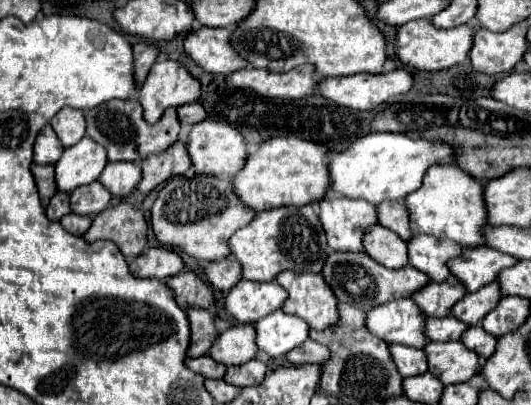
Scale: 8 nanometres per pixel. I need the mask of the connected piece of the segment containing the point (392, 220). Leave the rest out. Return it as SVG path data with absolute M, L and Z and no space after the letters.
M389 201L377 205L377 221L397 233L401 239L409 239L413 235L409 225L409 213L403 201Z

